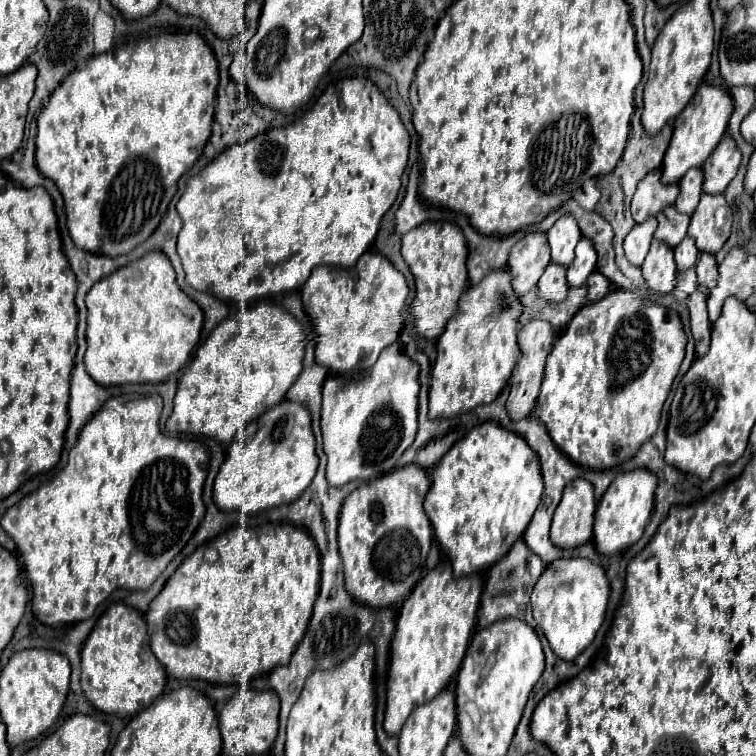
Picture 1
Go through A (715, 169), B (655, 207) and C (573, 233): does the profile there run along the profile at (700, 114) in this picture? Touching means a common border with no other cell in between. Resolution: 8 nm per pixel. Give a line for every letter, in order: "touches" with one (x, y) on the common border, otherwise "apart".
A: touches (714, 149)
B: touches (662, 180)
C: apart

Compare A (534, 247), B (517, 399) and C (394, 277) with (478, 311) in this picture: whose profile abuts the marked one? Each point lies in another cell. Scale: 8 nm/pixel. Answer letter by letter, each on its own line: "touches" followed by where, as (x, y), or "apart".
A: touches (511, 282)
B: touches (519, 356)
C: apart

